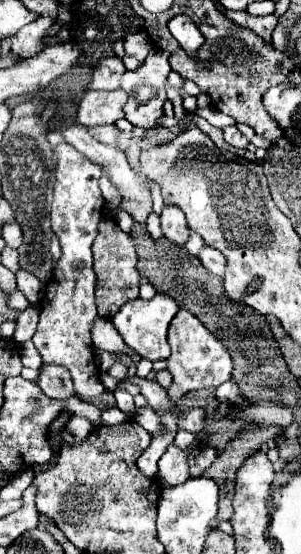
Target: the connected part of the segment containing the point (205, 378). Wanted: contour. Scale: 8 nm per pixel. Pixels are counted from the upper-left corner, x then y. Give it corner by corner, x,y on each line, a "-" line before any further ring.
180,309
172,319
168,329
168,345
172,349
172,355
168,357
168,367
166,367
174,379
172,387
168,389
168,395
172,401
178,401
188,391
218,387
220,383
232,377
232,359
230,359
228,347
208,327
204,327
202,321
194,317
190,311

